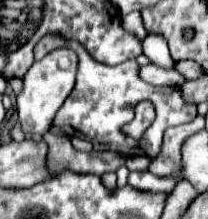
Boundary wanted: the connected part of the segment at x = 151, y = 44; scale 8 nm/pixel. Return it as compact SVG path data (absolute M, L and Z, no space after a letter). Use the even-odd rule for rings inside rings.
M147 36L143 40L143 54L157 66L163 66L163 68L171 68L175 62L169 54L169 48L167 48L167 42L159 36Z

